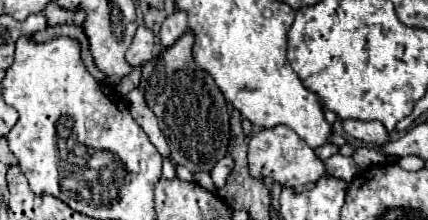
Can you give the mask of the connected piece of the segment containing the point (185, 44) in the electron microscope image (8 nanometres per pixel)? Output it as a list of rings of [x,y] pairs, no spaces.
[[[188,29],[172,47],[150,59],[142,69],[140,89],[148,107],[158,117],[166,143],[178,165],[192,173],[210,173],[214,163],[228,153],[230,141],[230,113],[228,103],[218,91],[218,85],[206,71],[202,71],[192,57],[194,33]]]

